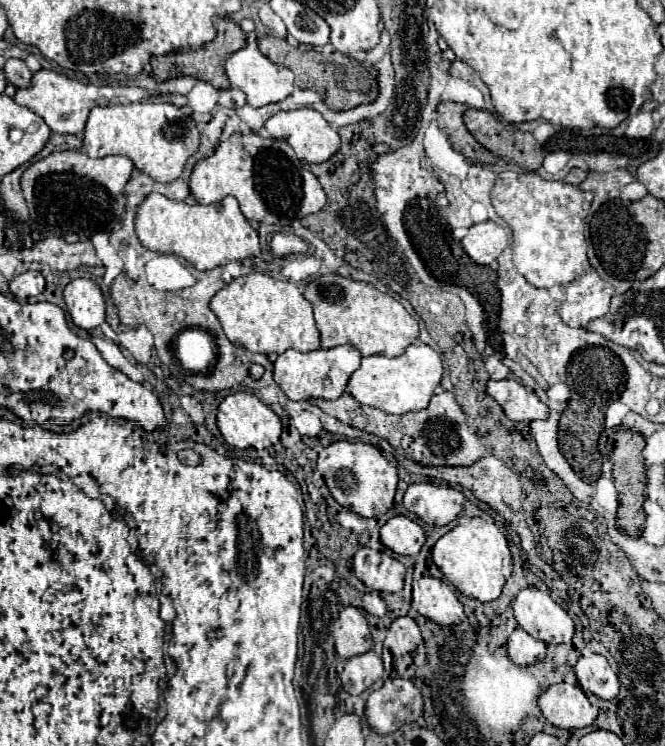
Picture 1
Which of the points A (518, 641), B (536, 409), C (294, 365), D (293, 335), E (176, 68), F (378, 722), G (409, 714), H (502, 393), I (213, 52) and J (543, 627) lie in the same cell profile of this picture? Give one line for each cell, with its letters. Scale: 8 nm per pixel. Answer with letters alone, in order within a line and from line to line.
A
B H
C
D
E I
F G
J

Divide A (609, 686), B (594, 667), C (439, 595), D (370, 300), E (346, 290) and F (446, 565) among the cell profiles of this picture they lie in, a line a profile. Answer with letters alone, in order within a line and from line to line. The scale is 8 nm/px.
A B
C
D E
F

